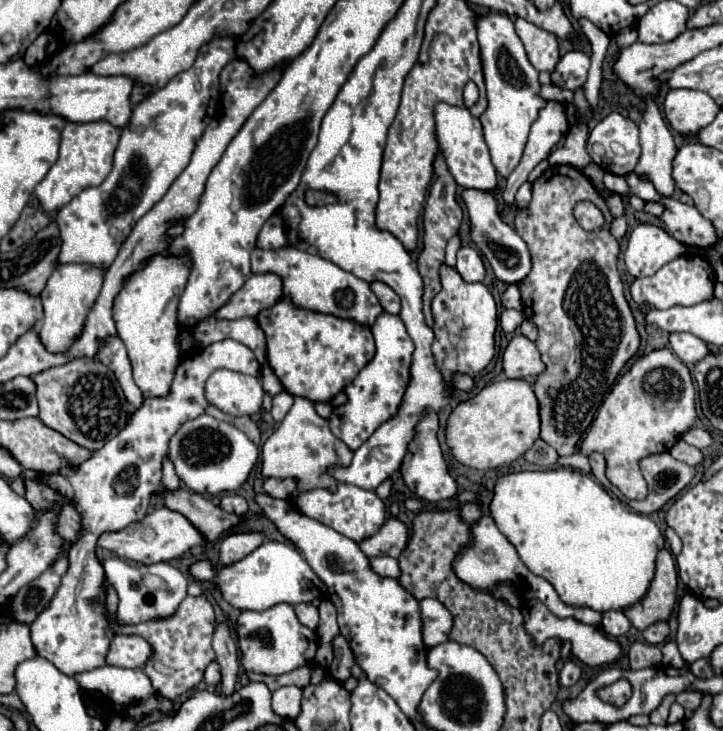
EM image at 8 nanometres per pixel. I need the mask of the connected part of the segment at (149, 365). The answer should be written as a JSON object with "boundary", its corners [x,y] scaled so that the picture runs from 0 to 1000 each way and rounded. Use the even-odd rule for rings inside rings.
{"boundary":[[[212,350],[203,364],[176,380],[170,397],[159,408],[156,435],[162,443],[162,457],[170,465],[181,503],[184,520],[201,544],[225,544],[234,539],[242,506],[250,492],[250,482],[242,471],[248,443],[245,443],[245,413],[250,394],[259,389],[264,358],[259,353],[239,350]]]}

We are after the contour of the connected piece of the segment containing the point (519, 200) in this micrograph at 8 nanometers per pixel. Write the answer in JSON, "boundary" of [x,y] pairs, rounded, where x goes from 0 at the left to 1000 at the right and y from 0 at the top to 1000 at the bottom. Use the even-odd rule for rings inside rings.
{"boundary":[[[726,249],[712,265],[712,285],[715,287],[729,287],[732,276],[734,276],[734,252]]]}

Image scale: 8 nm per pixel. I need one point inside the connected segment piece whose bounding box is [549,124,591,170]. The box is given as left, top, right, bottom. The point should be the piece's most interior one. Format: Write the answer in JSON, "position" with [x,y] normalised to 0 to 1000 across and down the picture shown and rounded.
{"position":[793,208]}

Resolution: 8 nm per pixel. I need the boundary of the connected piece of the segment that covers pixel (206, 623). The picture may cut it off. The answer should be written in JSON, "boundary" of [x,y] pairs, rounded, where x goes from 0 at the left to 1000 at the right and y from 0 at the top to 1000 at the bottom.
{"boundary":[[[151,802],[151,807],[148,807],[151,856],[159,867],[189,867],[209,881],[212,895],[203,903],[203,908],[198,911],[198,919],[206,925],[212,941],[223,952],[237,955],[237,958],[267,944],[281,930],[281,919],[289,911],[289,906],[297,903],[297,892],[292,886],[292,873],[295,873],[295,862],[297,862],[297,837],[295,837],[292,824],[284,818],[284,813],[278,813],[272,818],[259,815],[248,826],[242,840],[237,840],[231,845],[220,845],[220,848],[195,851],[189,856],[162,851],[162,826],[165,826],[162,810],[156,802]]]}

